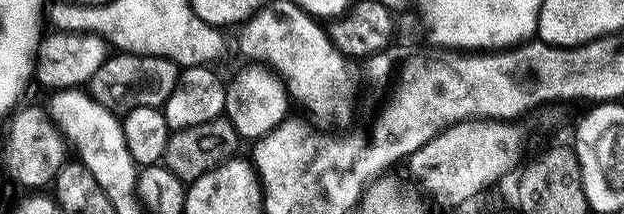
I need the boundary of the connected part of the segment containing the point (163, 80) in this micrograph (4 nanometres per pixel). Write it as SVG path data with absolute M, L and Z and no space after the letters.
M118 51L107 56L101 67L90 77L88 92L101 105L119 115L125 115L130 110L145 105L162 107L165 106L176 87L179 72L179 66L166 57L136 55L135 53Z

